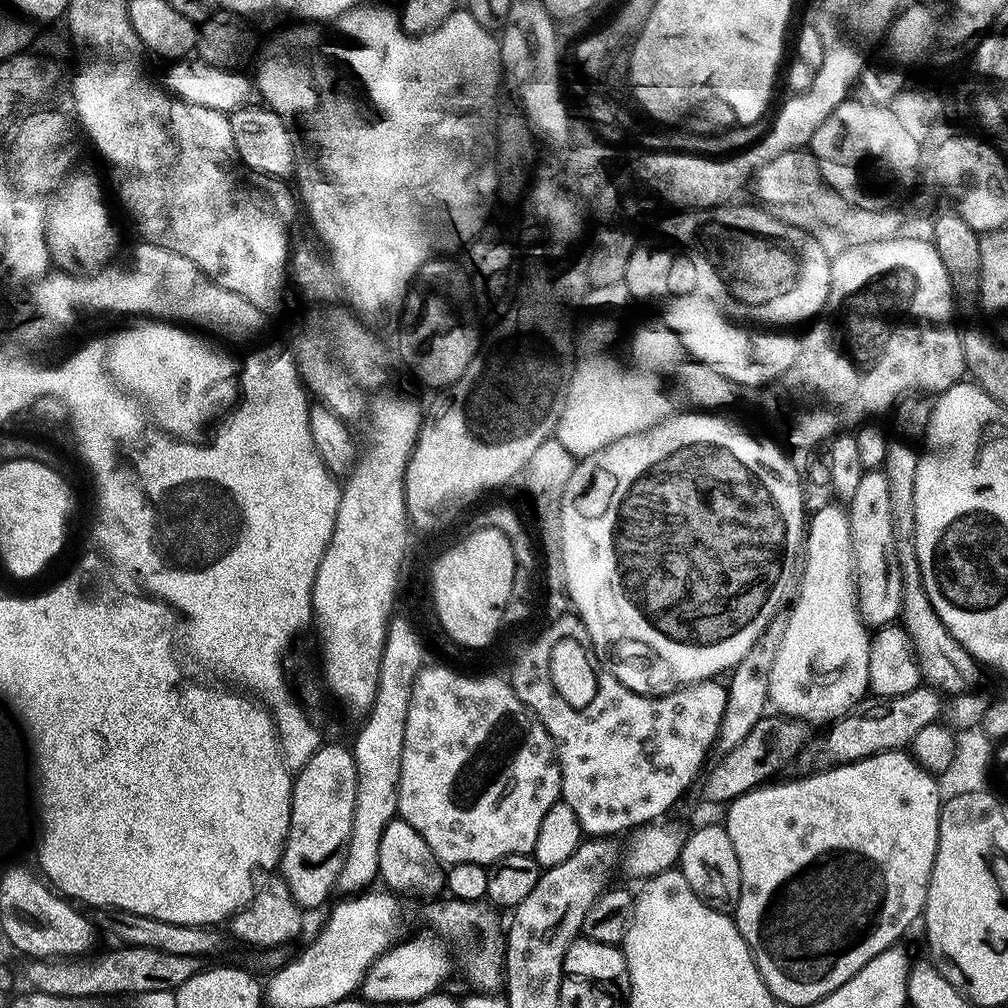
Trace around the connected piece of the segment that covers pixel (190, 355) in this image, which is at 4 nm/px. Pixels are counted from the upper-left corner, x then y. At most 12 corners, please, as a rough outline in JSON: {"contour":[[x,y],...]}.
{"contour":[[136,318],[109,373],[155,427],[196,438],[242,368],[180,322]]}

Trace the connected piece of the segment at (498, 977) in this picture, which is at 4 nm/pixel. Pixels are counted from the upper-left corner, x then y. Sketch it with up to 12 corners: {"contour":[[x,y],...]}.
{"contour":[[478,900],[425,906],[425,922],[460,951],[477,993],[499,993],[505,941]]}

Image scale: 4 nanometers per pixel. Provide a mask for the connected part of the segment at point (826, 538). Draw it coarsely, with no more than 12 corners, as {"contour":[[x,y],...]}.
{"contour":[[839,503],[807,521],[771,707],[831,725],[870,692]]}

